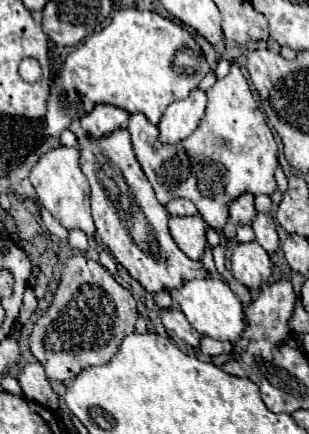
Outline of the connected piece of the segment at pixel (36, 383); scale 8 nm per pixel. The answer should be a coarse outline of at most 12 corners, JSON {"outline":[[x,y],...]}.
{"outline":[[39,363],[19,375],[27,399],[57,411],[59,395]]}

